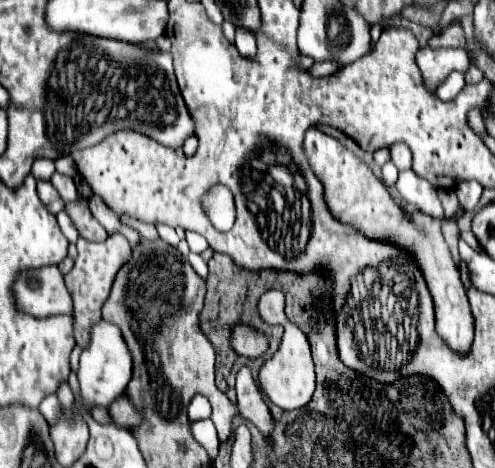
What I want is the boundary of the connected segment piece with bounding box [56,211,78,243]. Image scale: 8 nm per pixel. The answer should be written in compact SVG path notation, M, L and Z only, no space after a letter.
M60 211L60 213L56 215L56 219L58 219L58 223L60 223L62 233L68 237L68 241L70 241L70 243L76 243L76 239L78 239L78 231L76 231L72 219L70 219L64 211Z

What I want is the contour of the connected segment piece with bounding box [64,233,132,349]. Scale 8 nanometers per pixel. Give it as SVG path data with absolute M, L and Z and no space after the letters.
M114 233L108 235L106 241L88 241L84 237L78 239L78 257L74 261L74 267L68 275L64 275L66 287L74 299L74 337L76 337L76 345L80 345L82 349L88 347L90 343L90 333L94 323L98 323L100 317L100 309L110 293L110 287L114 283L116 271L120 271L120 267L124 267L124 263L128 263L128 259L132 257L132 245L128 241L114 241Z

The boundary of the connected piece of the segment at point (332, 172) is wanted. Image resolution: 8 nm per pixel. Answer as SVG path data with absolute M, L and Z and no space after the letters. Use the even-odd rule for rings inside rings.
M314 127L306 131L304 153L314 175L324 185L326 207L328 211L332 211L336 219L340 219L346 227L352 227L352 231L356 231L358 235L392 243L408 251L408 255L418 263L434 301L436 333L444 339L444 343L448 343L448 347L452 347L452 351L456 351L458 355L466 355L472 347L474 319L470 313L466 291L460 281L460 271L456 269L450 249L440 231L444 221L458 221L464 215L464 207L460 205L460 209L452 217L444 217L444 219L434 219L430 215L424 215L422 211L414 211L414 213L402 211L392 201L384 183L372 173L372 169L366 163L362 163L352 151L344 149L336 139L328 137L326 133ZM354 165L356 165L356 181L354 181Z

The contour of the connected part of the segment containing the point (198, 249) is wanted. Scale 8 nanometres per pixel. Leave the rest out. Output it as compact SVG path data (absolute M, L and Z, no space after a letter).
M186 231L186 241L188 241L192 253L202 253L204 249L208 249L208 241L194 231Z

